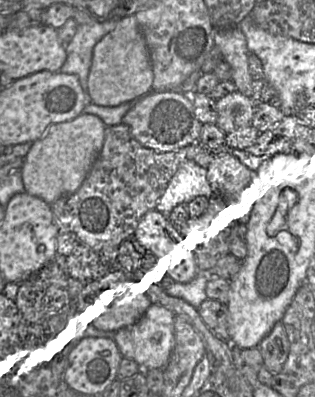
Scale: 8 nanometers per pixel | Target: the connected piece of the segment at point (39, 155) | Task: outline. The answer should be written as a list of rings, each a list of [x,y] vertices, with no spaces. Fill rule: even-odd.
[[[84,112],[70,121],[49,127],[43,136],[32,144],[28,155],[24,159],[21,175],[25,192],[30,196],[42,199],[50,207],[61,197],[77,192],[100,155],[106,127],[99,117]]]

